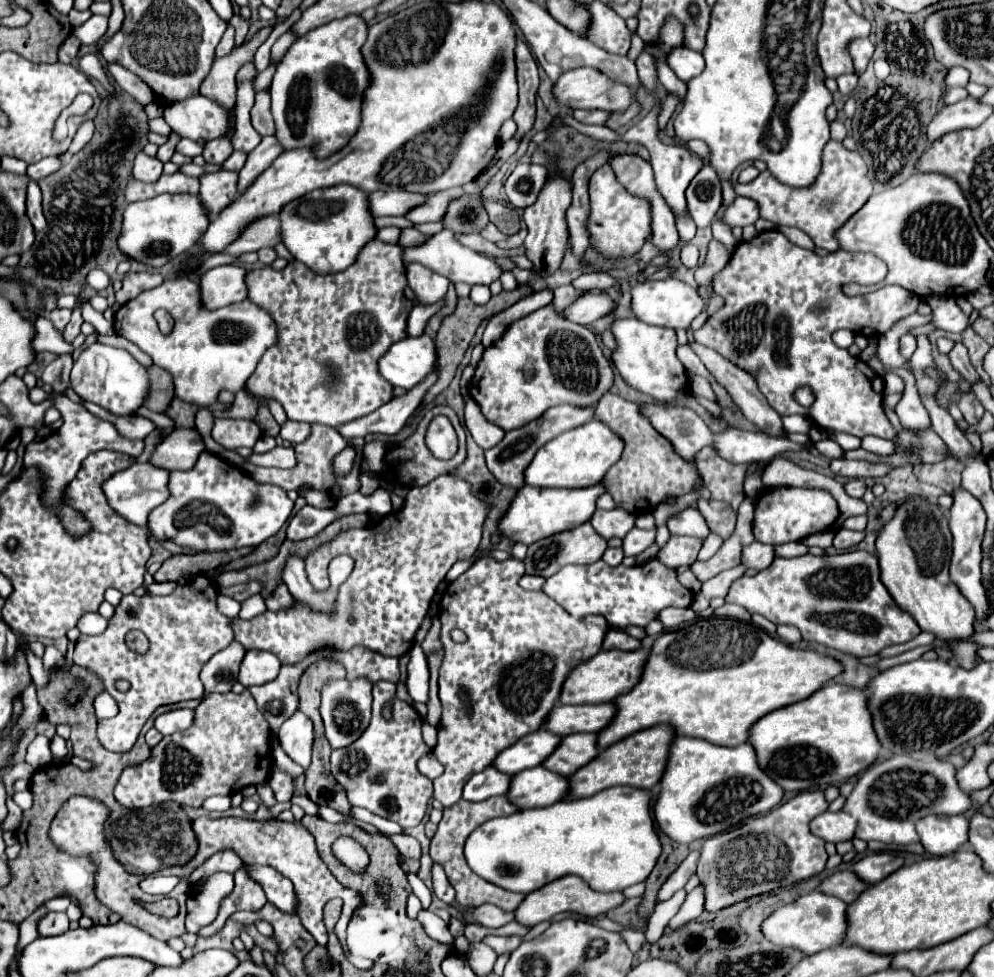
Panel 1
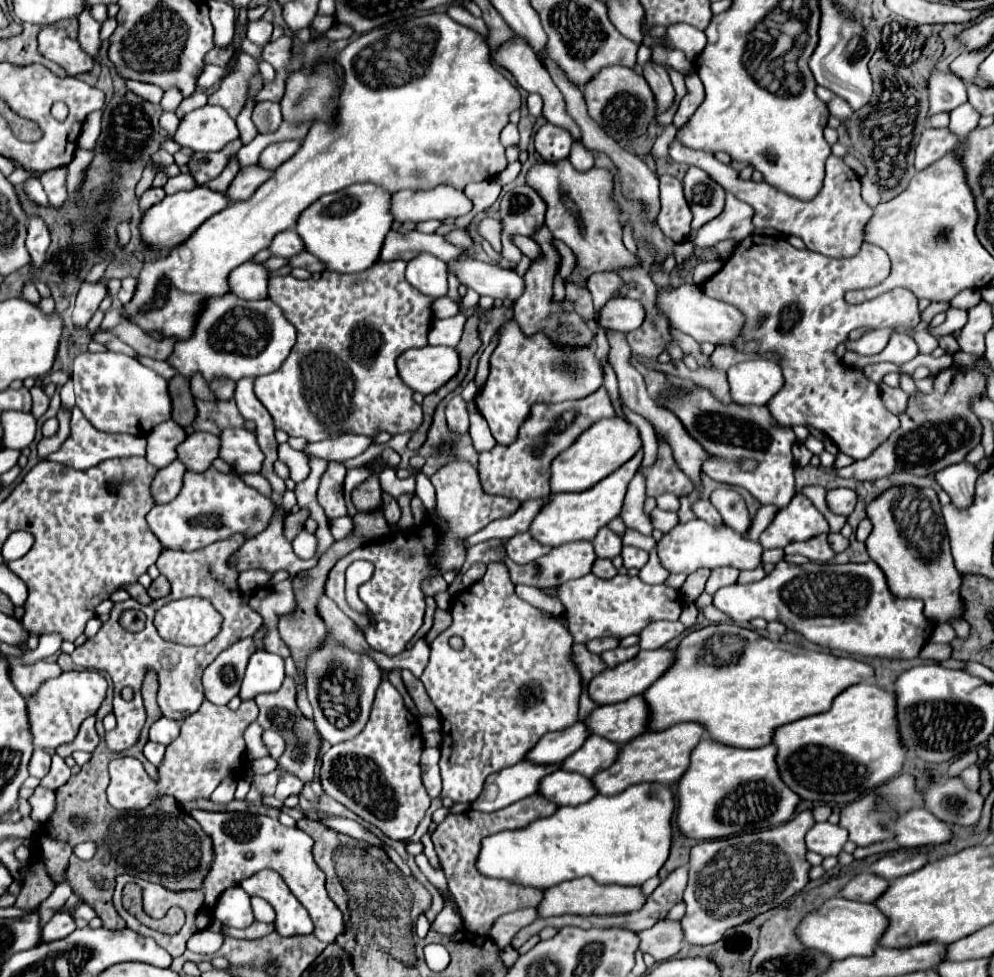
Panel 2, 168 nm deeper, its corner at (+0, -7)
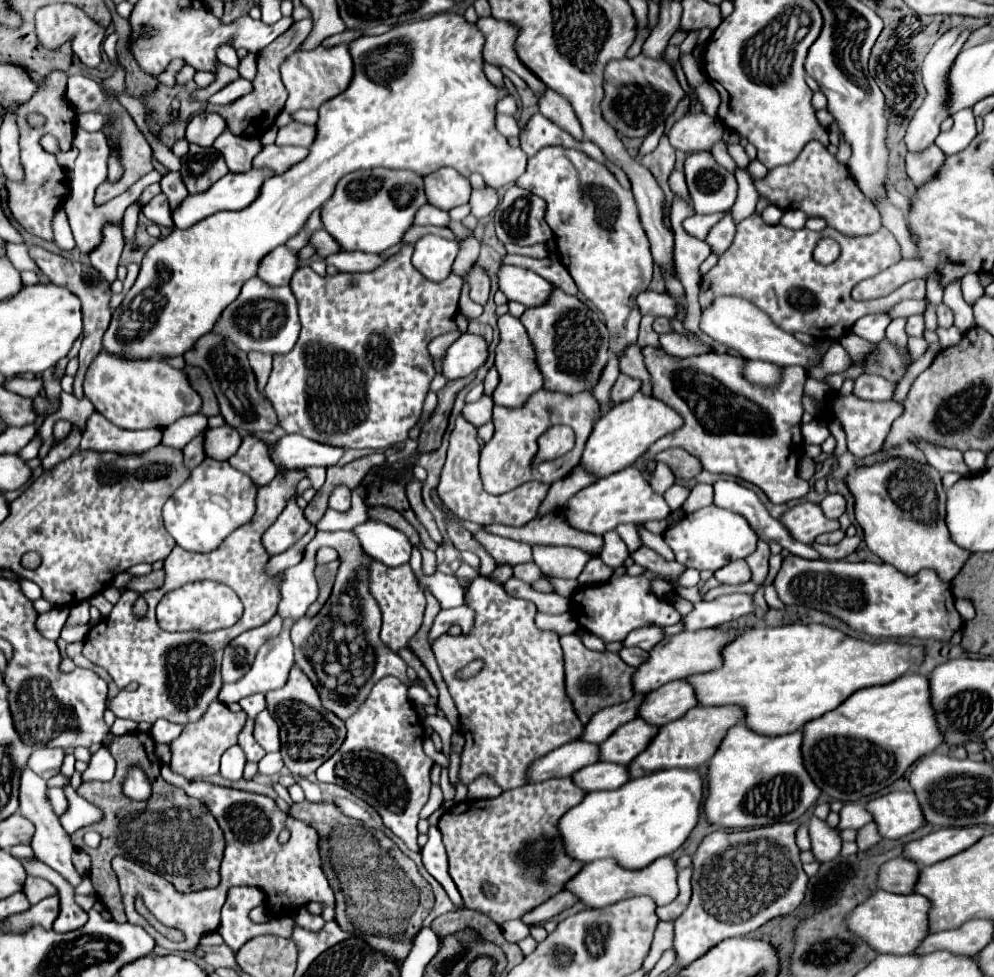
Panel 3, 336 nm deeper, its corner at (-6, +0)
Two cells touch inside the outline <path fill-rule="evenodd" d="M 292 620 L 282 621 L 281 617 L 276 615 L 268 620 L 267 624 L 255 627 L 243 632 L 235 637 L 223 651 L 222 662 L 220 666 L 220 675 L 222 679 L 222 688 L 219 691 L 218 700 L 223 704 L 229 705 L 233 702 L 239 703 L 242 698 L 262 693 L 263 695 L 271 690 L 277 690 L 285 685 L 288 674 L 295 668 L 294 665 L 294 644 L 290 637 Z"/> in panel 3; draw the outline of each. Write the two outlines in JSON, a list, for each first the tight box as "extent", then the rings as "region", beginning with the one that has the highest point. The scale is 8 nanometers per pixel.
[{"extent":[220,616,282,685],"region":[[[272,616],[267,624],[255,627],[235,637],[223,651],[220,666],[222,685],[232,684],[243,678],[250,670],[257,651],[267,640],[275,639],[280,634],[282,619]]]},{"extent":[218,620,295,705],"region":[[[292,620],[282,621],[280,634],[275,639],[267,640],[266,644],[262,644],[253,661],[250,670],[243,678],[232,684],[222,685],[219,691],[218,700],[223,704],[229,705],[233,702],[239,703],[242,698],[262,693],[263,695],[271,690],[277,690],[285,685],[288,674],[295,668],[294,665],[294,644],[290,637],[290,630],[293,623]]]}]

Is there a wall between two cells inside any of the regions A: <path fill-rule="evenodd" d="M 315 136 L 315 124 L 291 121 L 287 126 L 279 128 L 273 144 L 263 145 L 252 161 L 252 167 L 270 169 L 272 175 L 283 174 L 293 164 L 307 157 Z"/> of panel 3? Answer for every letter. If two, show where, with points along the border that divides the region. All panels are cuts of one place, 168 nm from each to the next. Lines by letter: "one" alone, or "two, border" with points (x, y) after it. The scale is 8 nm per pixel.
A: two, border (273, 143), (282, 146), (302, 146), (307, 149)

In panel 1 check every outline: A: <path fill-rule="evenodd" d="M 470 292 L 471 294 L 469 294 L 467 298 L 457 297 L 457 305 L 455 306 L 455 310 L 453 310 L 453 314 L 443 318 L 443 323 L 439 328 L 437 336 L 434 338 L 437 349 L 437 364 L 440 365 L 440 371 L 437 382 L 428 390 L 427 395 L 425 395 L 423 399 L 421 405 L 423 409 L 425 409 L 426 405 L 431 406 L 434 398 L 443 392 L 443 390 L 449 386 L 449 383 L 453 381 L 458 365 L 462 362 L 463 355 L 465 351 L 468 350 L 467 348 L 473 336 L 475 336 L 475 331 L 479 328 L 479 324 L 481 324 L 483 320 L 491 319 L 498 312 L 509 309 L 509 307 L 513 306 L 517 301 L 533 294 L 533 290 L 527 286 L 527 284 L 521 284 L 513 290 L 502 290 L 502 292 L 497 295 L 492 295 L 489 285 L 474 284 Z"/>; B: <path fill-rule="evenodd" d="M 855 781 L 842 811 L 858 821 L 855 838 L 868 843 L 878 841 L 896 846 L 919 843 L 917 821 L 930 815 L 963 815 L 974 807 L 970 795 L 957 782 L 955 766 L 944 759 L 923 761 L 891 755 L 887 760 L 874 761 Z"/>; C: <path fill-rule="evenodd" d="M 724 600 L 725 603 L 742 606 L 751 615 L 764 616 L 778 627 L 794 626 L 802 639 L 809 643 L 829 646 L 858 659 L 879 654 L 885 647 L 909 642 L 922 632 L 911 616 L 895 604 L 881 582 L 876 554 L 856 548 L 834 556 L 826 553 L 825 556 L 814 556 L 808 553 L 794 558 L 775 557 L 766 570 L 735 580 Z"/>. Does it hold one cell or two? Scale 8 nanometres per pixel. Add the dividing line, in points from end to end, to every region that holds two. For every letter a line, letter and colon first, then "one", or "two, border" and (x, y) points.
A: two, border (492, 295), (484, 304), (477, 304), (467, 297)
B: one
C: one

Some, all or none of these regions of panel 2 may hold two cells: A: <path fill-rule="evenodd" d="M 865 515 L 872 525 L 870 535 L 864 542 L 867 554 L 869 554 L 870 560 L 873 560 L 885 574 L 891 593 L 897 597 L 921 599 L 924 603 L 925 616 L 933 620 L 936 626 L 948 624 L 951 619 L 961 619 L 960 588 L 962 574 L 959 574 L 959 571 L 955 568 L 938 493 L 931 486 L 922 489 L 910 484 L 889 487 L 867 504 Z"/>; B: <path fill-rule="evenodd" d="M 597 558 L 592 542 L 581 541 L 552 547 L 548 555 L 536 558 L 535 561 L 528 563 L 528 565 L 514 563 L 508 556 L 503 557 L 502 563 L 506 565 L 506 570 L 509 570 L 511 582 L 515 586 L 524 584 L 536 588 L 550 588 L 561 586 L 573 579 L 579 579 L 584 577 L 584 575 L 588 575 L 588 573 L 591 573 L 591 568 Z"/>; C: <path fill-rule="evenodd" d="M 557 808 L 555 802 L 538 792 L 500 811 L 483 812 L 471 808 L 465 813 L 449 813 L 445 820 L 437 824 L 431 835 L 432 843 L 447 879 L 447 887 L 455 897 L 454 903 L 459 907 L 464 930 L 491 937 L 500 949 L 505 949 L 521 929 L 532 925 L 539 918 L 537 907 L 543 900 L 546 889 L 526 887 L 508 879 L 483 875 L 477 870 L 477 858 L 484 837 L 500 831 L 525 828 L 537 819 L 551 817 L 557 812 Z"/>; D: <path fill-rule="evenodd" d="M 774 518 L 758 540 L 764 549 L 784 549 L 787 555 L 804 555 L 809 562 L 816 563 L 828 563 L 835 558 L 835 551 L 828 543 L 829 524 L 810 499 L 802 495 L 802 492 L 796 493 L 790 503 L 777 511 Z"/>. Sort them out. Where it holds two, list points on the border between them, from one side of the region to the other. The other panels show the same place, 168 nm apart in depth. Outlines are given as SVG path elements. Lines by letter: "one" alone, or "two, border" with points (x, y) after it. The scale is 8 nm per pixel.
A: one
B: one
C: two, border (536, 908), (529, 906), (502, 914), (491, 925), (487, 933), (488, 935)
D: two, border (827, 534), (822, 533), (803, 541), (790, 542), (783, 548)

